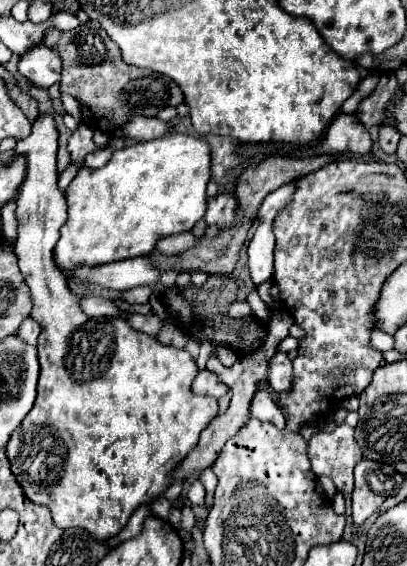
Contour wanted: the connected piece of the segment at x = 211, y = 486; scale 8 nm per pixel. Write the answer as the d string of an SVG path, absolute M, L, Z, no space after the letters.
M207 468L203 474L201 474L201 480L205 484L205 490L207 490L207 496L205 496L205 504L211 506L213 504L213 492L215 492L215 486L217 486L217 476L211 468Z

